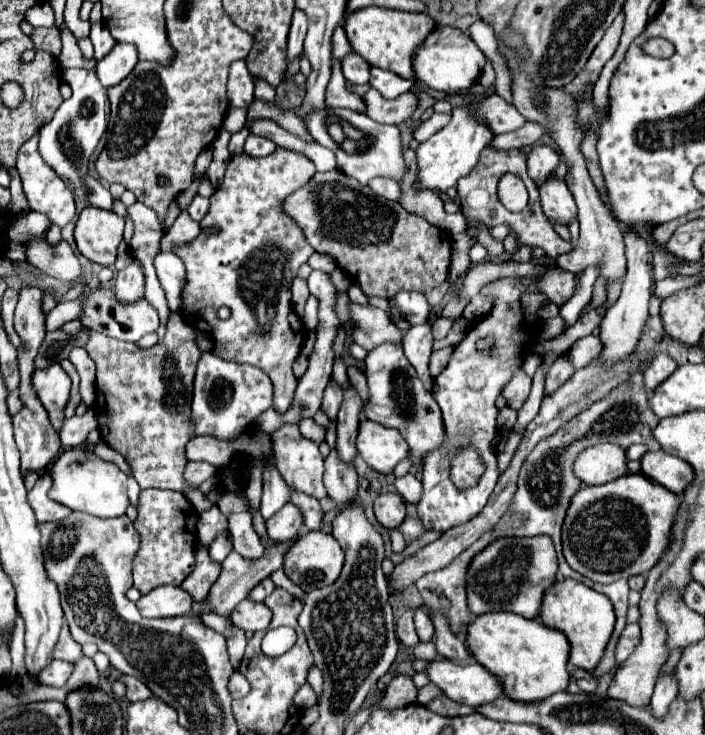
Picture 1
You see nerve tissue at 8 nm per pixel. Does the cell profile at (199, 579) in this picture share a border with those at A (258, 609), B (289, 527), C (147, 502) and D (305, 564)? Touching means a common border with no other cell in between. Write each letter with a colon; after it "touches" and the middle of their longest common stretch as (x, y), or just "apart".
A: apart
B: apart
C: touches (193, 566)
D: apart

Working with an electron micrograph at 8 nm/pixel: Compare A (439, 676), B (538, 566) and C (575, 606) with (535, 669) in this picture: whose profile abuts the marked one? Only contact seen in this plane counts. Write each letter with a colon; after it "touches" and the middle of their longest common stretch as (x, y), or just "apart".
A: touches (492, 674)
B: touches (508, 612)
C: touches (562, 634)

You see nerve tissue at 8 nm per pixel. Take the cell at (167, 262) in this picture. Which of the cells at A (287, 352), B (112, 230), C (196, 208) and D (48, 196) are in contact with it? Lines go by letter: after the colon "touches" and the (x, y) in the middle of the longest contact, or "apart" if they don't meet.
A: touches (185, 277)
B: apart
C: apart
D: apart

